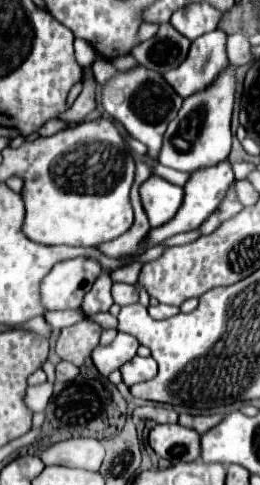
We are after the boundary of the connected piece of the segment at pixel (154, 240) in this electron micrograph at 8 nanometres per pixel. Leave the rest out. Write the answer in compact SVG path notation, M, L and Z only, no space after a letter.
M221 161L219 165L213 165L211 169L199 169L199 173L191 173L189 181L183 187L185 189L185 197L183 197L183 207L179 207L179 213L175 213L173 221L167 221L167 225L161 225L159 229L149 229L145 241L139 245L139 251L121 257L121 267L129 265L137 255L141 255L149 247L161 245L165 239L169 239L169 237L173 237L177 233L185 233L185 231L197 229L219 207L219 203L223 201L229 185L231 185L231 181L235 181L235 177L233 177L233 169L231 169L229 161Z

